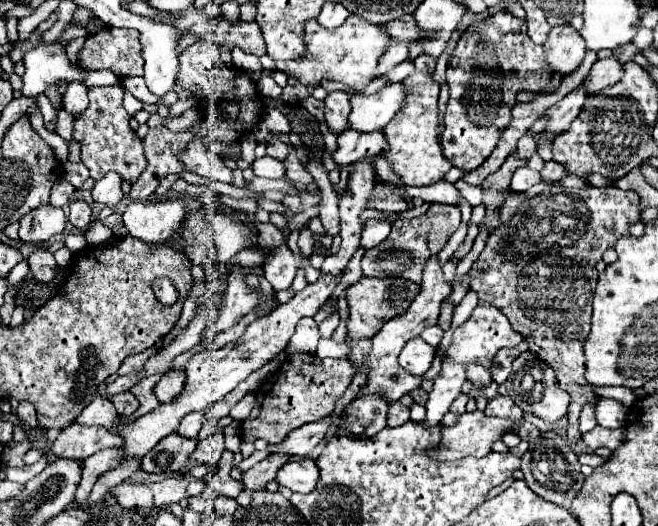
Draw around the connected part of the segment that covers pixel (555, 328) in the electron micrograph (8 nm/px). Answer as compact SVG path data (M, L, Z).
M616 186L606 188L588 188L578 190L576 194L554 194L554 196L536 196L526 200L516 212L512 224L500 224L488 238L482 254L472 264L472 282L470 288L480 300L490 302L502 314L508 316L514 330L518 330L528 340L528 350L536 354L546 366L556 372L556 384L570 394L568 408L568 440L574 444L580 440L576 422L584 402L592 398L598 400L592 386L584 378L584 352L582 344L590 330L592 298L596 290L596 262L602 260L602 254L608 248L614 248L618 238L630 236L630 224L640 220L638 214L638 194L632 190L618 190Z

